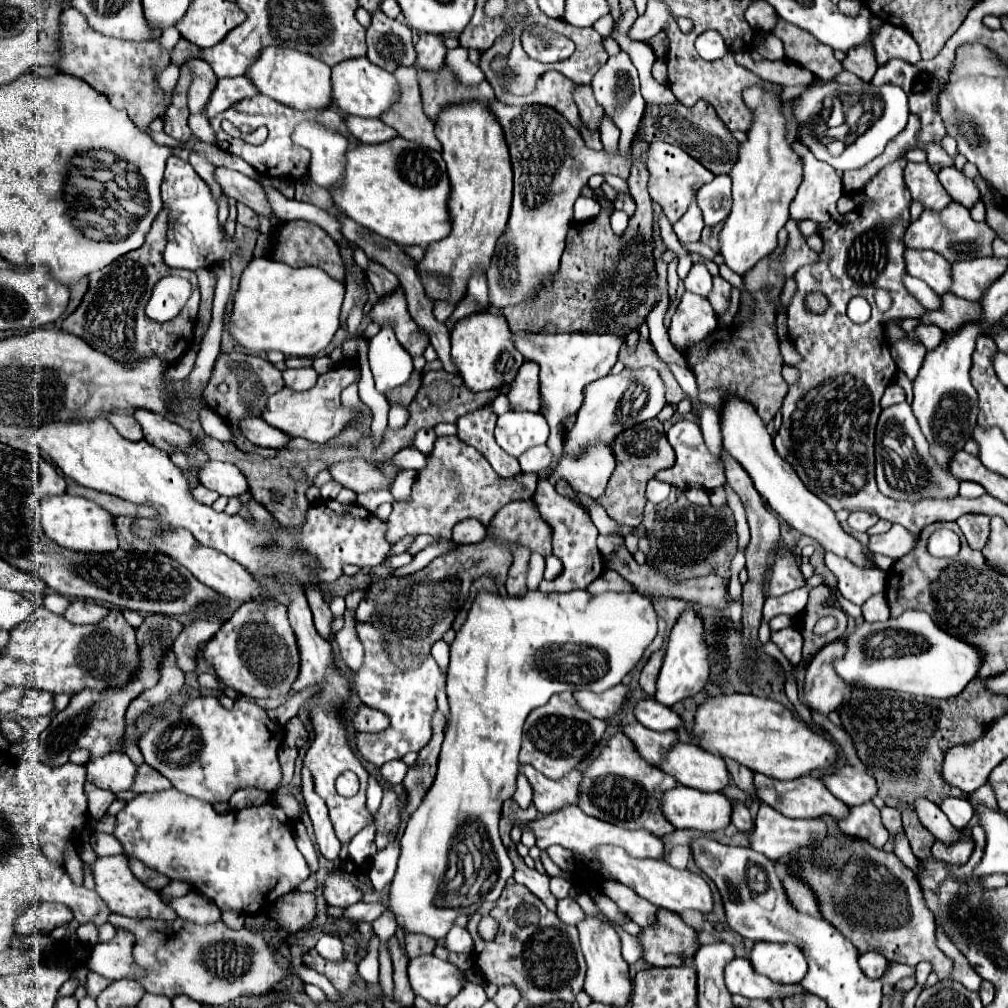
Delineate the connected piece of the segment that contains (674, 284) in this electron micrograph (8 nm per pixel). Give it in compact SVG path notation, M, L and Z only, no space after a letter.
M676 255L674 260L668 265L668 292L670 301L674 301L676 297L676 290L678 287L678 283L680 278L677 274L677 265L678 265L678 256Z

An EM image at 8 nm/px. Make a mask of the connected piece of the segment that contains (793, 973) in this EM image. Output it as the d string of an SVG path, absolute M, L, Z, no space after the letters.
M756 943L750 955L754 969L776 983L800 983L808 971L804 953L792 943Z

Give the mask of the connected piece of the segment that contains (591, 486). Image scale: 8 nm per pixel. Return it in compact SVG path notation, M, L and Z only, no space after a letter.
M624 369L622 373L618 375L608 375L604 379L598 379L594 381L592 385L586 387L586 393L584 393L584 403L578 411L578 419L576 419L576 425L574 429L566 435L564 439L564 453L562 453L562 459L556 467L556 471L552 473L552 479L550 481L558 481L558 479L566 479L574 491L578 493L584 493L592 499L600 497L606 489L606 483L616 467L616 459L612 455L612 449L610 449L610 441L624 429L640 423L640 421L646 421L646 419L654 419L662 407L666 405L666 397L664 395L654 395L654 391L650 391L652 395L648 397L648 401L644 403L644 407L636 413L636 411L630 411L630 413L620 413L620 403L622 403L622 397L624 393L628 391L628 387L636 381L638 377L638 371L636 369Z

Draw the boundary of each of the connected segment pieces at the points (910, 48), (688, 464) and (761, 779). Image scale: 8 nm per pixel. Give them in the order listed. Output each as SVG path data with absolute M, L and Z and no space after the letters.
M884 23L874 34L872 43L878 65L886 65L890 59L902 59L908 63L920 61L920 51L914 37L896 25Z
M680 421L676 423L670 431L668 431L668 441L674 447L676 453L676 463L670 469L660 471L656 477L662 481L670 481L670 485L676 485L680 489L692 489L692 487L706 487L706 489L714 489L714 487L722 487L724 479L724 465L722 461L714 461L712 455L708 453L704 439L702 439L702 431L698 427L698 423L694 421Z
M754 773L754 787L756 787L756 795L760 801L764 801L766 805L774 807L776 811L780 811L782 815L786 815L790 819L818 819L824 815L832 815L832 819L840 821L840 819L848 817L848 813L850 813L850 807L846 803L842 803L840 799L836 799L826 789L826 785L814 777L798 777L792 781L778 781L778 779L766 777L762 773Z

